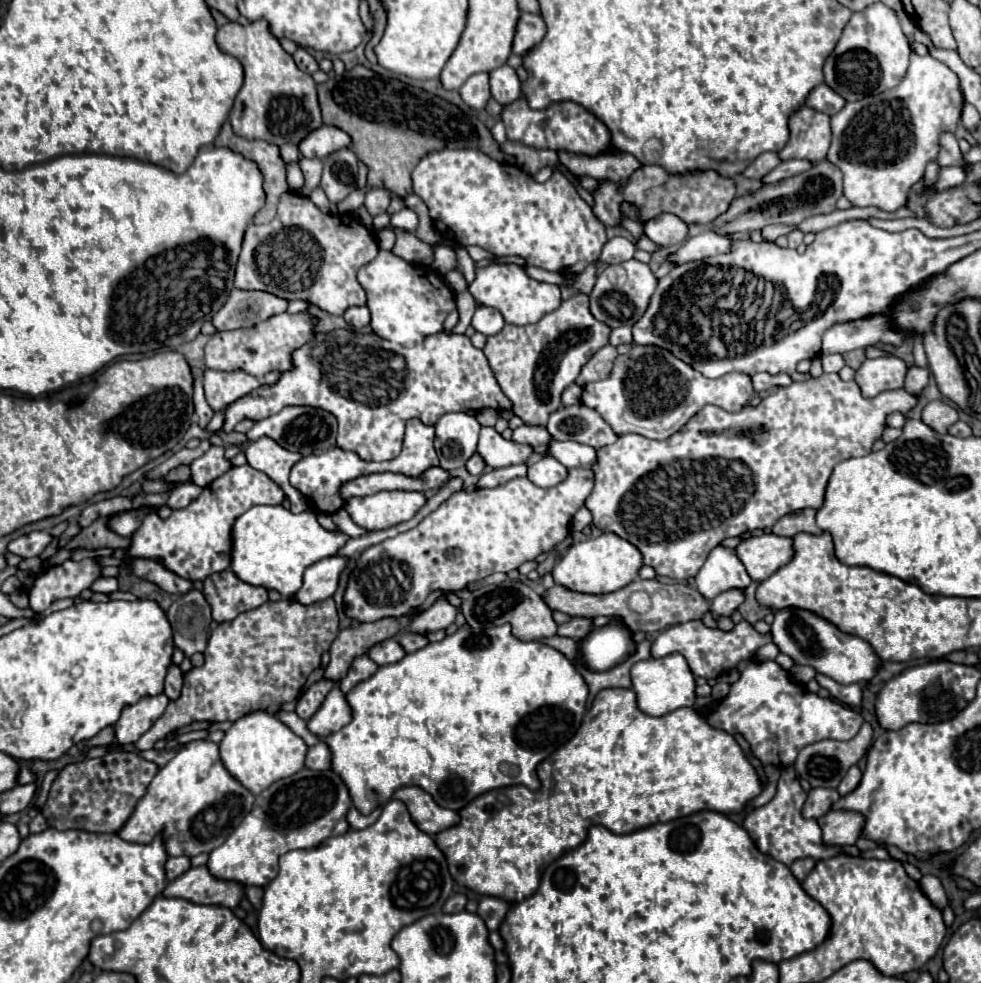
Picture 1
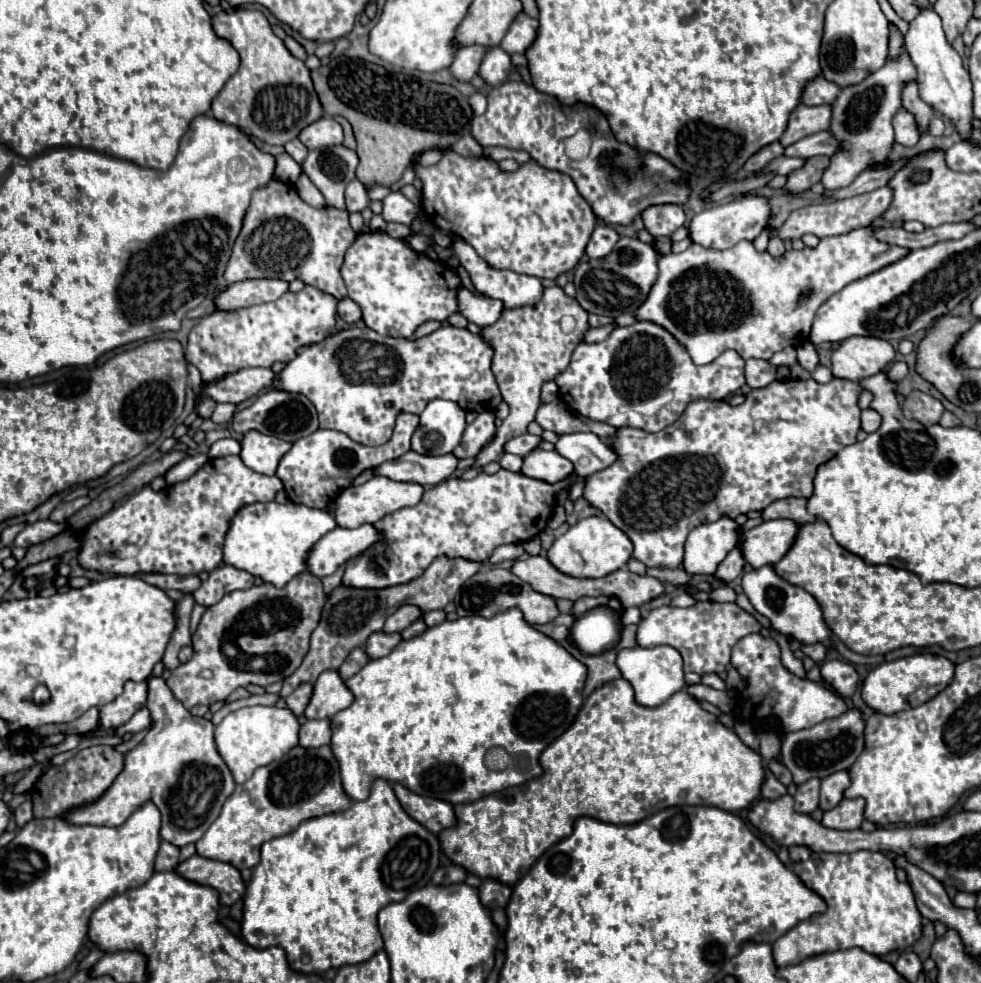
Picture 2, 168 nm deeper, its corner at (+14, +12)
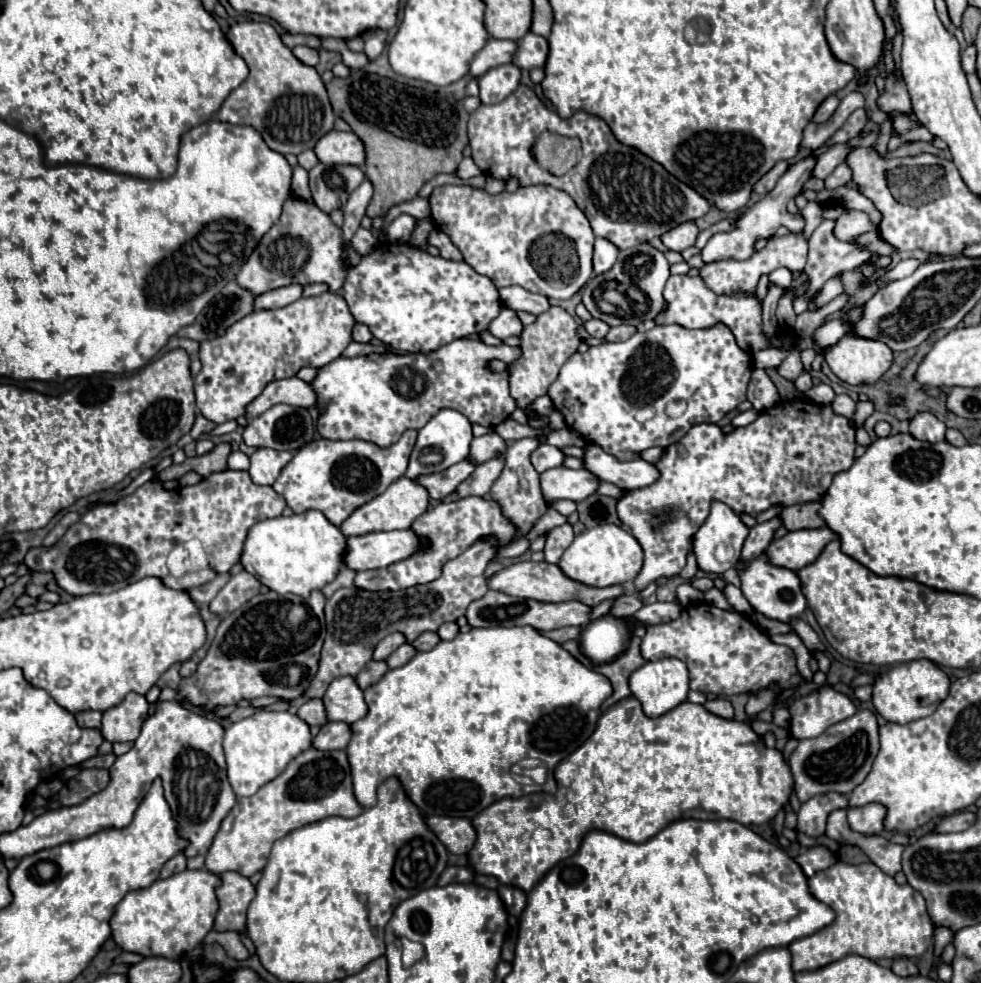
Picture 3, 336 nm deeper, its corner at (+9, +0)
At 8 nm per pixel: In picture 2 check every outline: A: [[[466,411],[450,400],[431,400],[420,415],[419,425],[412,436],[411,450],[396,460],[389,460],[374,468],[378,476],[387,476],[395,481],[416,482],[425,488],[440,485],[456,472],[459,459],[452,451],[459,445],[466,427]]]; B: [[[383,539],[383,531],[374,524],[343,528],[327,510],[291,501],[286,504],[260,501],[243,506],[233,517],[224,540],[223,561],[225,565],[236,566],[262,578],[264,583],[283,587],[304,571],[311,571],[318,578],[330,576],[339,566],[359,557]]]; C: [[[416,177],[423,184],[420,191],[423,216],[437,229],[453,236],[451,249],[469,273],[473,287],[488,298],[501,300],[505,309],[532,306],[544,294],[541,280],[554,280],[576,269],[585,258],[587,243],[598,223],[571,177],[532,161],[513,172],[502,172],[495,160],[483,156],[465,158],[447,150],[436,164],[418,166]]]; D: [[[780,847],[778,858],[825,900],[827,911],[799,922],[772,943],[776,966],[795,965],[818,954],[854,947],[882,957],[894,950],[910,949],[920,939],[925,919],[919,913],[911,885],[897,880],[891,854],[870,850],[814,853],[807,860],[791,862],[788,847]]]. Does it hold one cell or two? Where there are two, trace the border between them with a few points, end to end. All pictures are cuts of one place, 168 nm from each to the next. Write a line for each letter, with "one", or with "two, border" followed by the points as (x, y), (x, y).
A: two, border (411, 450), (425, 455), (451, 453)
B: two, border (337, 524), (325, 533), (309, 550), (306, 559), (308, 570)
C: two, border (453, 237), (457, 236), (464, 239), (490, 267), (510, 269), (541, 279)
D: one

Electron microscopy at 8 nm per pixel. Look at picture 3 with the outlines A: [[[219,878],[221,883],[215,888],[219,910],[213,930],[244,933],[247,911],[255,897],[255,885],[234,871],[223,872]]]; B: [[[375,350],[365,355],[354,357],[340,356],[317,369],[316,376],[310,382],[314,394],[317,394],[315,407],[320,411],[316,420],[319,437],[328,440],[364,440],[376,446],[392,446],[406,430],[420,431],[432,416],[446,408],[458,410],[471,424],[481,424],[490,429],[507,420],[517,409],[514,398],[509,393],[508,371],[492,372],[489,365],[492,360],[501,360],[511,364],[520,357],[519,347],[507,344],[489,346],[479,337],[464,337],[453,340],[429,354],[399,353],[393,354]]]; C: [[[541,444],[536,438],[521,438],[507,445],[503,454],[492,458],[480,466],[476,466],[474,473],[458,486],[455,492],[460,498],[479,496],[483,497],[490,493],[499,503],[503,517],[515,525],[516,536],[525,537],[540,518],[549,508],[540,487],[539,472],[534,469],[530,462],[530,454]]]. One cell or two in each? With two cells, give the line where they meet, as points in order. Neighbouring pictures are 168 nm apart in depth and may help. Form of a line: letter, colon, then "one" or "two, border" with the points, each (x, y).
A: one
B: one
C: two, border (505, 453), (505, 464), (490, 487), (490, 492)

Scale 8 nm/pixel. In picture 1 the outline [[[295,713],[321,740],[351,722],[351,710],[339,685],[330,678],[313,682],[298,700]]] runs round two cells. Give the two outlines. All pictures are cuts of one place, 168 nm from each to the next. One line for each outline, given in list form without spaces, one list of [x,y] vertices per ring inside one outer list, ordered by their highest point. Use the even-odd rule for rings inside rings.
[[[321,678],[317,682],[313,682],[307,691],[303,693],[301,699],[298,700],[295,713],[299,718],[309,721],[313,717],[313,714],[320,708],[321,703],[327,697],[327,694],[334,690],[336,682],[330,680],[330,678]]]
[[[339,685],[331,690],[313,717],[306,721],[307,728],[321,740],[351,722],[351,710]]]

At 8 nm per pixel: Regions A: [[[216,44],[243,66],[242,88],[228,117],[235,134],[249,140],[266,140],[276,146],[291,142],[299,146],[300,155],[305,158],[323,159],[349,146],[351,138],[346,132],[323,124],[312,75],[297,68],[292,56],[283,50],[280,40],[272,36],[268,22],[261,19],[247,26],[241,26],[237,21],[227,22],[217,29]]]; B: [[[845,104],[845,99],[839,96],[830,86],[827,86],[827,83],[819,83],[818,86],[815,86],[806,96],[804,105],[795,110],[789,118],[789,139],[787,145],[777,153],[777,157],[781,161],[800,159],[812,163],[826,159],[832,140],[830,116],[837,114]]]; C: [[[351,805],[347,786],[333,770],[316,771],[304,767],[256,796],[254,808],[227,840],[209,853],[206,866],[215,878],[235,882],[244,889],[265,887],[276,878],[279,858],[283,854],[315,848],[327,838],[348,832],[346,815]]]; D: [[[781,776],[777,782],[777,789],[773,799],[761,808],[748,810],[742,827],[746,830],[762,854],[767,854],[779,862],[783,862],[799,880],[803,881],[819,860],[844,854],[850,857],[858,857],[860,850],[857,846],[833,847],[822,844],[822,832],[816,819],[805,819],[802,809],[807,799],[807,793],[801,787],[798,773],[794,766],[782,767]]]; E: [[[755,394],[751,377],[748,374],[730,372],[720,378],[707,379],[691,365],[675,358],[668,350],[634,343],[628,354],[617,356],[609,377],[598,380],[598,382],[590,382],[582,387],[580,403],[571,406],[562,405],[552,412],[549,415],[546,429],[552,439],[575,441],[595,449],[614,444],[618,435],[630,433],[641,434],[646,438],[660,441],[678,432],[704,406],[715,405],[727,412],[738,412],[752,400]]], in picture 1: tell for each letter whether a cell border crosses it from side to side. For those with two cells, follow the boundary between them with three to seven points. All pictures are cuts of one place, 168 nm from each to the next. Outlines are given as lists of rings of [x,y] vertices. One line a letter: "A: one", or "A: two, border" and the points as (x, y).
A: two, border (323, 124), (313, 129), (297, 144)
B: two, border (804, 105), (823, 111), (829, 116)
C: one
D: two, border (818, 860), (810, 856), (799, 857), (790, 867)
E: two, border (580, 403), (582, 402), (591, 407), (617, 435)

